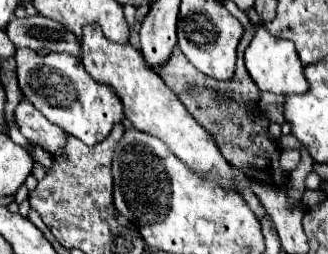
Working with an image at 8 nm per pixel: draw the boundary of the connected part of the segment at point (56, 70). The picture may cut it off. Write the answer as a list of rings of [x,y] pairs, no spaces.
[[[34,49],[16,51],[16,73],[18,85],[26,97],[60,129],[74,135],[86,145],[96,145],[108,137],[114,123],[122,121],[124,111],[118,95],[110,85],[98,83],[82,67],[80,59],[70,53],[48,53],[40,55]]]

